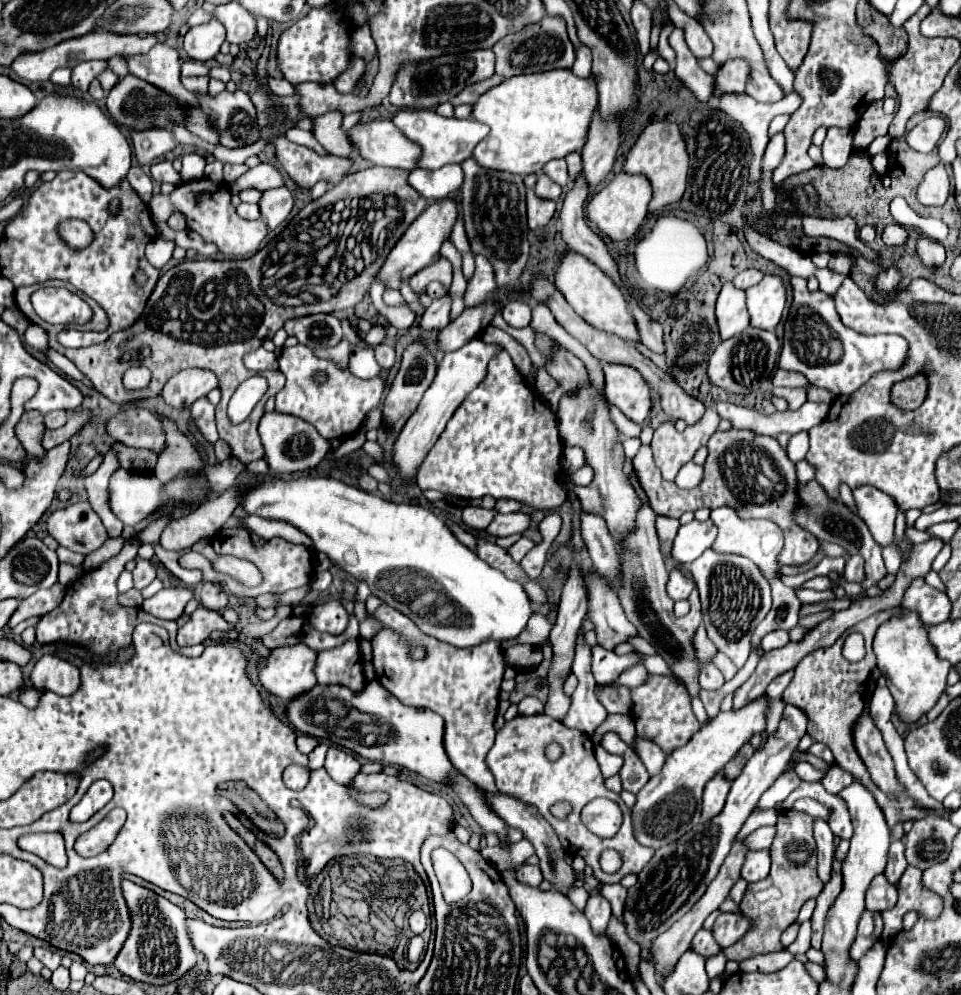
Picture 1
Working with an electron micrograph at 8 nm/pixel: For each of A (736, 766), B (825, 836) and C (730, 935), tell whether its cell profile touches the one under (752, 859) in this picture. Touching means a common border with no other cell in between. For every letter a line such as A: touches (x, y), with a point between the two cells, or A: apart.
A: apart
B: apart
C: apart

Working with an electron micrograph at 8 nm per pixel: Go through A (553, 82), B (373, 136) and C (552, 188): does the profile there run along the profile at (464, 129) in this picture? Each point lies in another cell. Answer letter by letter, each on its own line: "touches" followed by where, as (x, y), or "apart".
A: touches (485, 137)
B: touches (410, 139)
C: apart

